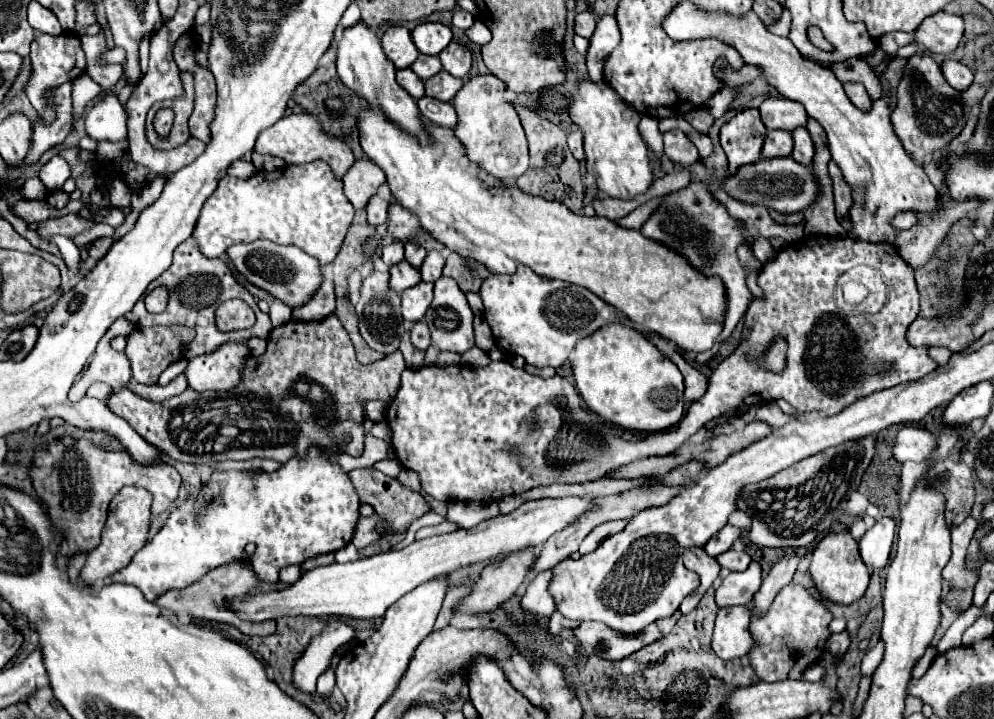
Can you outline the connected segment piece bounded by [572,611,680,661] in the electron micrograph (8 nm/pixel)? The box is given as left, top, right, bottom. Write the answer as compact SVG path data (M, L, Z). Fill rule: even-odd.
M680 611L668 619L658 619L656 623L648 625L644 633L638 635L620 635L610 627L604 627L604 623L592 623L592 621L580 623L576 629L572 629L572 633L582 647L600 655L600 659L620 661L640 651L642 647L654 643L656 639L668 635L678 619L680 619Z

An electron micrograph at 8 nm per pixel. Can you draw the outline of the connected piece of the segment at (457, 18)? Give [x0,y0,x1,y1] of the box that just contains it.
[452,9,474,29]

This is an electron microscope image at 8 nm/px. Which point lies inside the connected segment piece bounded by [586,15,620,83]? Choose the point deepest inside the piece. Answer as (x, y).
(606, 37)

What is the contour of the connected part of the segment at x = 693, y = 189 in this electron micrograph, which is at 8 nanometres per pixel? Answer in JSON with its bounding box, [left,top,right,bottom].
[640,183,752,341]

